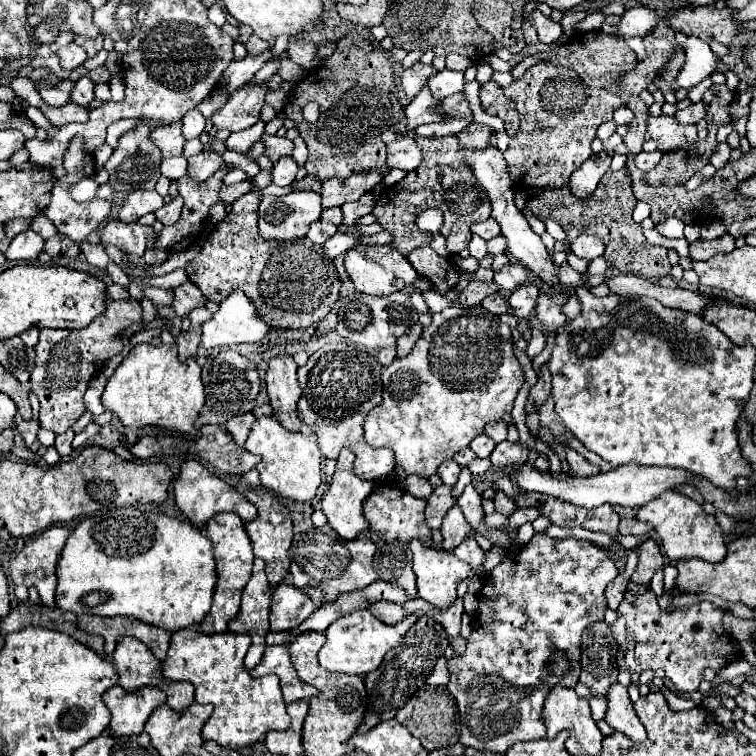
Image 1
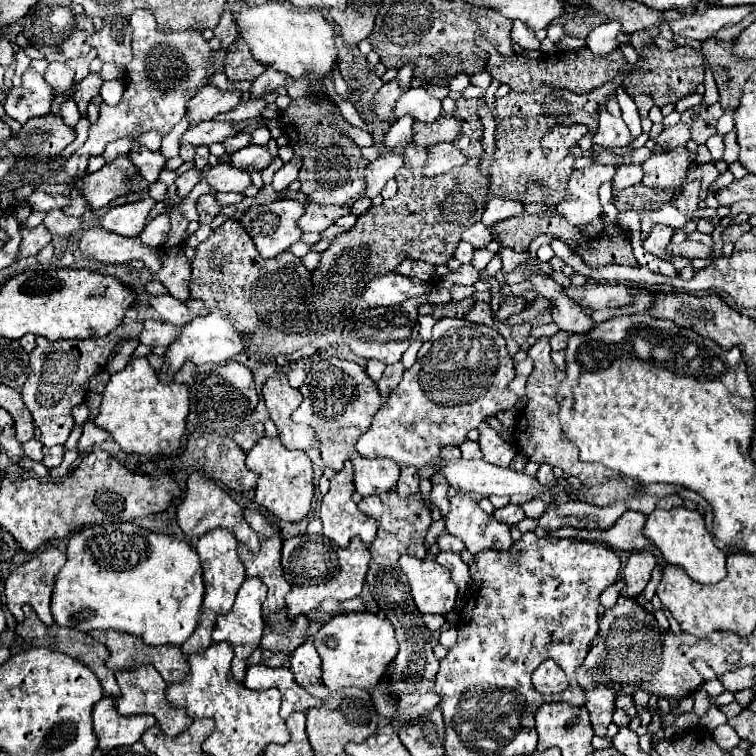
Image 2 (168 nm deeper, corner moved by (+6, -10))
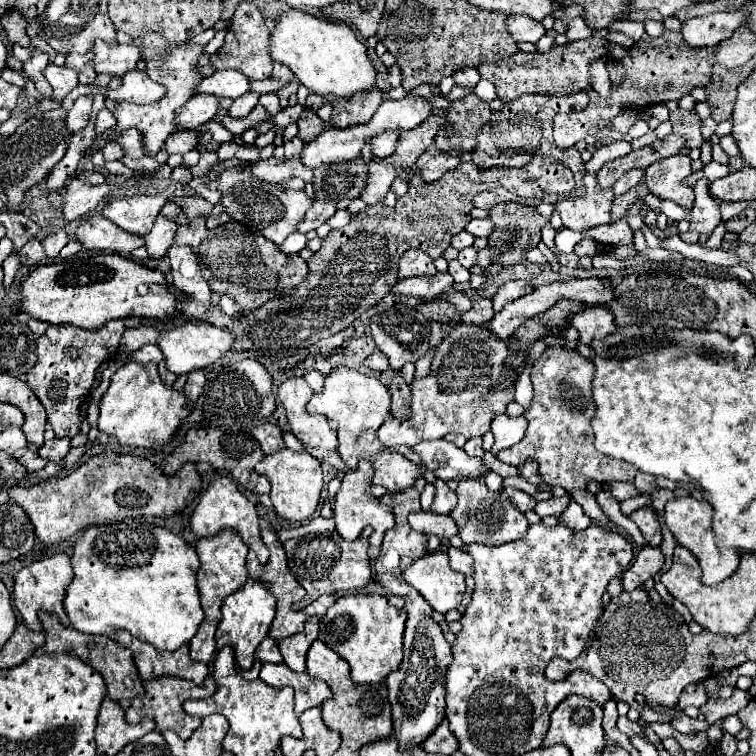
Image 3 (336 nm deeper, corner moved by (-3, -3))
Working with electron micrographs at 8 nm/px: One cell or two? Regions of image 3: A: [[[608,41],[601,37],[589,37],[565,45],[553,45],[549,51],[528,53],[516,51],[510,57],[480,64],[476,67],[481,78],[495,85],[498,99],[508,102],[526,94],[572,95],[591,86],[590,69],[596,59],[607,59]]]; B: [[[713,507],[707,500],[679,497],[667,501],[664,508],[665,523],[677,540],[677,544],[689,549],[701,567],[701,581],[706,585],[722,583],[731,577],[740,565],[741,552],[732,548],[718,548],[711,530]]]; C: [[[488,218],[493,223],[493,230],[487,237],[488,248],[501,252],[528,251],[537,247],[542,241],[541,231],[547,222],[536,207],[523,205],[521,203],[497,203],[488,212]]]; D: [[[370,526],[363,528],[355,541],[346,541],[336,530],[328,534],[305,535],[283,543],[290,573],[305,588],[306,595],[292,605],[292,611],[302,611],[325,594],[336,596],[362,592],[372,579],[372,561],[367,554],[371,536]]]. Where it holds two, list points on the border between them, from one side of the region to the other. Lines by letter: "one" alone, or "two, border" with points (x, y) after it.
A: one
B: one
C: one
D: one

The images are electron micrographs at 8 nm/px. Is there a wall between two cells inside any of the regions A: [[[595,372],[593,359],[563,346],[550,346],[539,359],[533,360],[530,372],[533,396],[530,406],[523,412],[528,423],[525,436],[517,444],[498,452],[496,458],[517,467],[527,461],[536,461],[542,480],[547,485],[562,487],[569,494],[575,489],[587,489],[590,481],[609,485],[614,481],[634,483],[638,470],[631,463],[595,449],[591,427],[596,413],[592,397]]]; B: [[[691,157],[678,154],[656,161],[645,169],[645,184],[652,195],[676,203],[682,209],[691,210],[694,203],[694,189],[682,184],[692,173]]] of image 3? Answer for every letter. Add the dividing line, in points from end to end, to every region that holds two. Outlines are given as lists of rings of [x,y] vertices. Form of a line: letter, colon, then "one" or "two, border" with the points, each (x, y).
A: one
B: one

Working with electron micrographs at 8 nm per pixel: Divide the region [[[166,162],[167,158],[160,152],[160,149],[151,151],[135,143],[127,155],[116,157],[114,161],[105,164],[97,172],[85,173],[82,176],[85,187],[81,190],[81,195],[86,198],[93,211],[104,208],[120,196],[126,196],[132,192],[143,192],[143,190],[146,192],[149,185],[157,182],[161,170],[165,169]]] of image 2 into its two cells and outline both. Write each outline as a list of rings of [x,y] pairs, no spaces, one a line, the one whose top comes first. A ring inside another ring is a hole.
[[[139,143],[133,144],[127,156],[149,185],[157,182],[159,174],[161,170],[165,169],[167,162],[166,156],[160,152],[160,149],[151,151]]]
[[[127,155],[116,157],[97,172],[85,173],[82,179],[85,187],[81,195],[92,211],[104,208],[120,196],[149,189],[148,181],[143,179]]]

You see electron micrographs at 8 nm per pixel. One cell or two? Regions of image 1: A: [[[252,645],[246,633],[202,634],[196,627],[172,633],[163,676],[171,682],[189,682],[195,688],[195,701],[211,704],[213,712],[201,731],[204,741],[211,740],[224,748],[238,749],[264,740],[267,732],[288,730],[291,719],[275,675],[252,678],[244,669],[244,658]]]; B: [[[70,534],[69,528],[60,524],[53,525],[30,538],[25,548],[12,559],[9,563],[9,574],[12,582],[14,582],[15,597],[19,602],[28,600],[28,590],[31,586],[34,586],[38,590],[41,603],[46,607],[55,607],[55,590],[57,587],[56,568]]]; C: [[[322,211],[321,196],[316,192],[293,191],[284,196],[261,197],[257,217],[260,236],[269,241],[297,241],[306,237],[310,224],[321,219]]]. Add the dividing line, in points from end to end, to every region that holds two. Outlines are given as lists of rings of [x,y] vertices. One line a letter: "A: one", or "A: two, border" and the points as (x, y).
A: one
B: one
C: one

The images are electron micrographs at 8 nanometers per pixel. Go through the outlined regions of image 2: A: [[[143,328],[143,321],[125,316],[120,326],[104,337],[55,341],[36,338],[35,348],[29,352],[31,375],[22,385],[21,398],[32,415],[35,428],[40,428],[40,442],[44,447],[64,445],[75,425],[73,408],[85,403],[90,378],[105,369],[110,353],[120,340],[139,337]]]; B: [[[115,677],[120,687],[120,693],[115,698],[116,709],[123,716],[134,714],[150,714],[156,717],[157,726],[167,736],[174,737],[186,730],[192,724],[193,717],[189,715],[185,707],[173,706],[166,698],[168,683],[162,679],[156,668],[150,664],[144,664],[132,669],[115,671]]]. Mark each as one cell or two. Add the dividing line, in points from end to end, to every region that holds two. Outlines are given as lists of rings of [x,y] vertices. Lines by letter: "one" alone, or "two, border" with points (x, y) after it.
A: one
B: one

